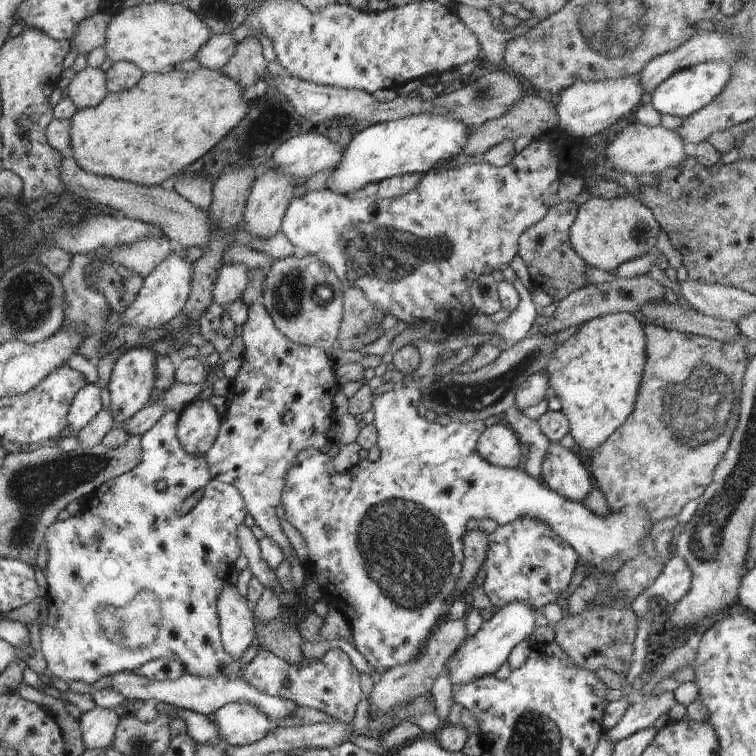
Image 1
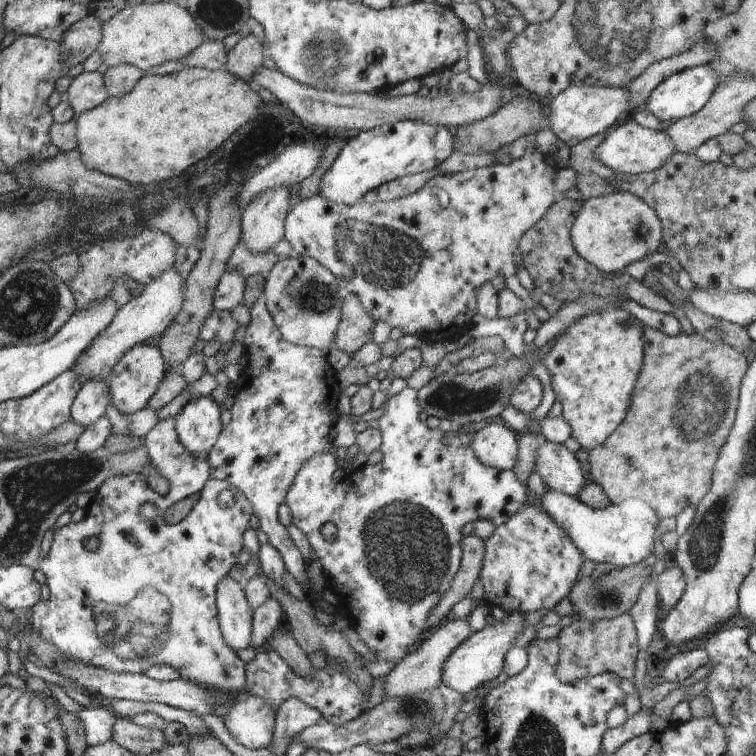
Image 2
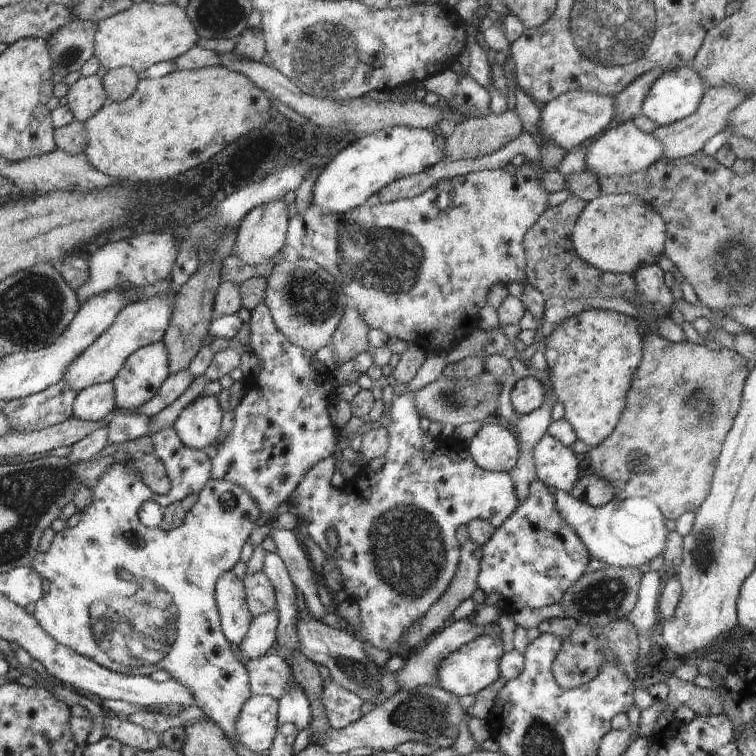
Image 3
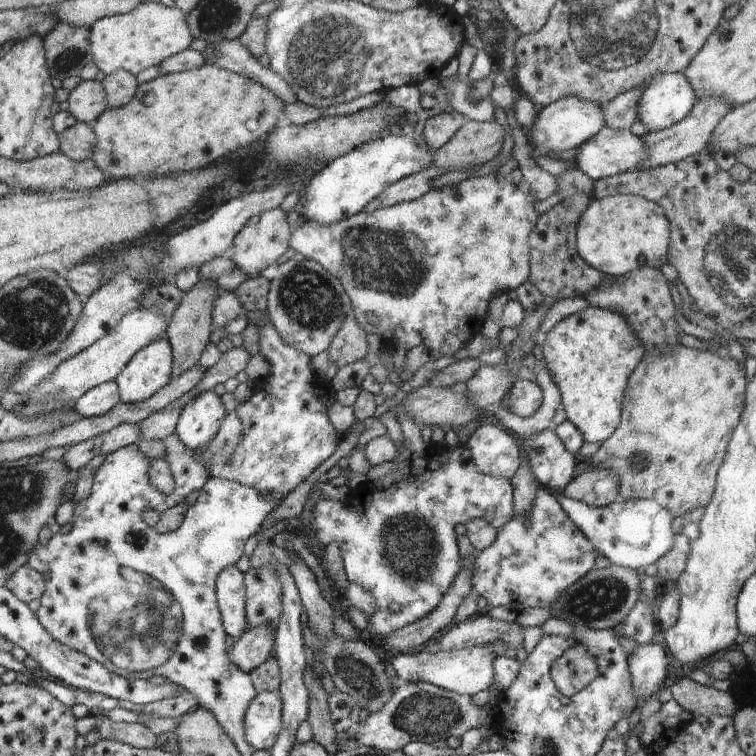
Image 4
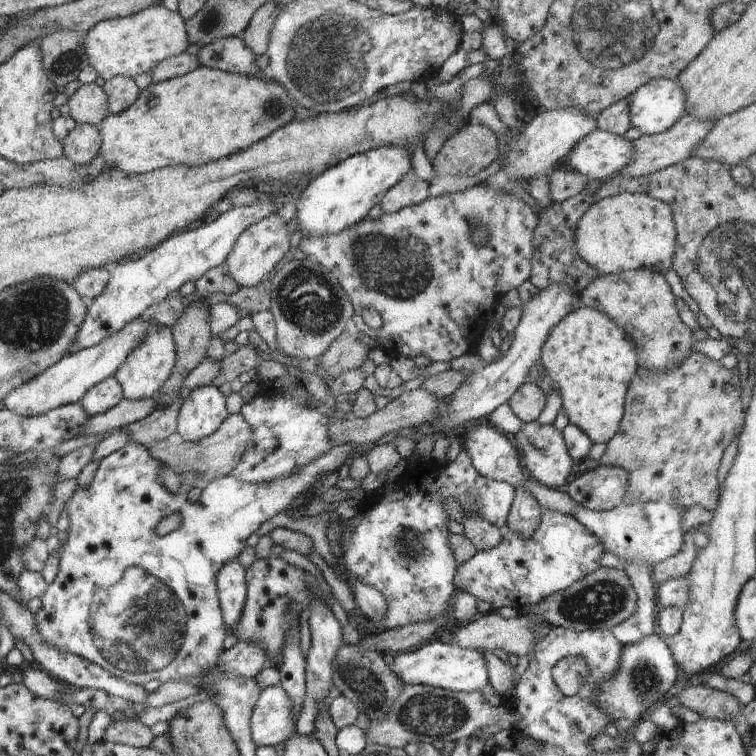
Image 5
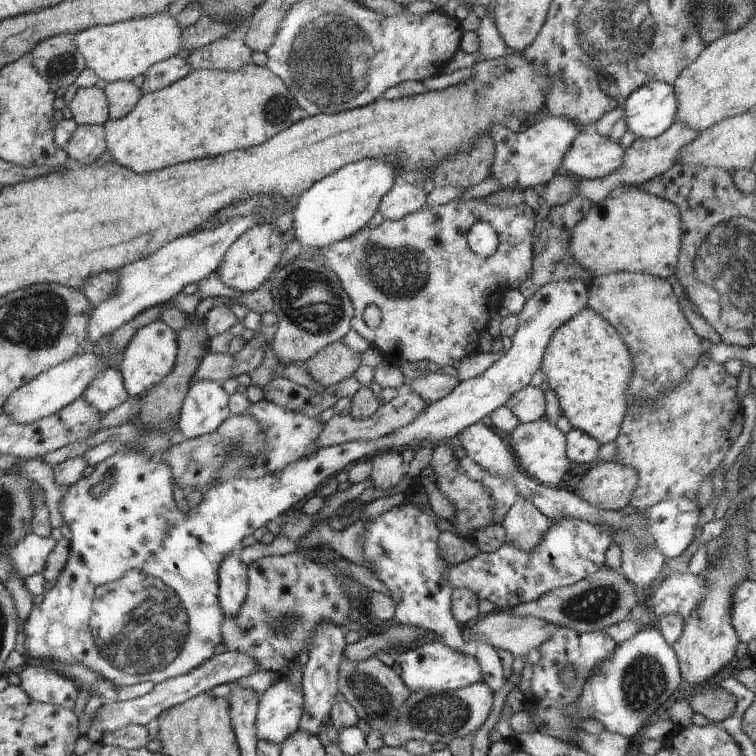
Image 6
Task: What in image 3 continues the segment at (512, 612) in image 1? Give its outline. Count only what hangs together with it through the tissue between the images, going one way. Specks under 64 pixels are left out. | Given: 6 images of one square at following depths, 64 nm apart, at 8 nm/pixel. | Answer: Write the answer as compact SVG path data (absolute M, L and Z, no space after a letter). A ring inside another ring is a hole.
M489 632L475 638L473 642L469 642L467 646L447 654L435 670L435 678L437 678L437 686L455 694L455 696L467 696L467 694L477 694L481 688L493 684L499 678L499 658L505 652L501 650L501 642L491 640Z

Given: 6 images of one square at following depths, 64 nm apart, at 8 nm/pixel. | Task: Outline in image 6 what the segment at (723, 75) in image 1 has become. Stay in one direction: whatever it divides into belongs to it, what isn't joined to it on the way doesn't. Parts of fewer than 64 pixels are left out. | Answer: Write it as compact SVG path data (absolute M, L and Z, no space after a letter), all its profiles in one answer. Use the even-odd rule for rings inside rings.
M647 82L623 102L627 130L637 138L659 138L675 124L677 100L671 84Z

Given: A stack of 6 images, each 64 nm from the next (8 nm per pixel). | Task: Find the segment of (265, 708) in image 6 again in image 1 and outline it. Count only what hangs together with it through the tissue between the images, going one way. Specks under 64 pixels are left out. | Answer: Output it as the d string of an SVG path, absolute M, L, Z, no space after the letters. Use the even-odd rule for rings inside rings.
M225 704L213 716L221 736L229 746L237 748L251 746L275 730L269 718L253 704Z

